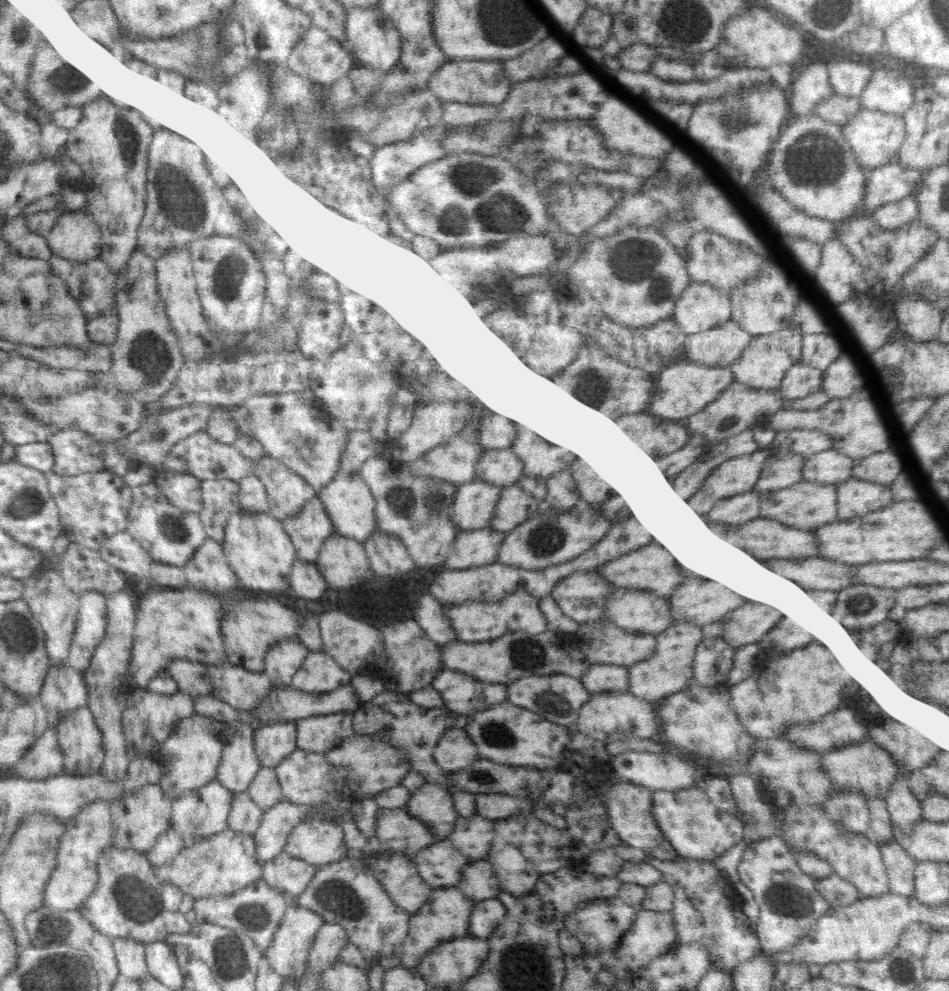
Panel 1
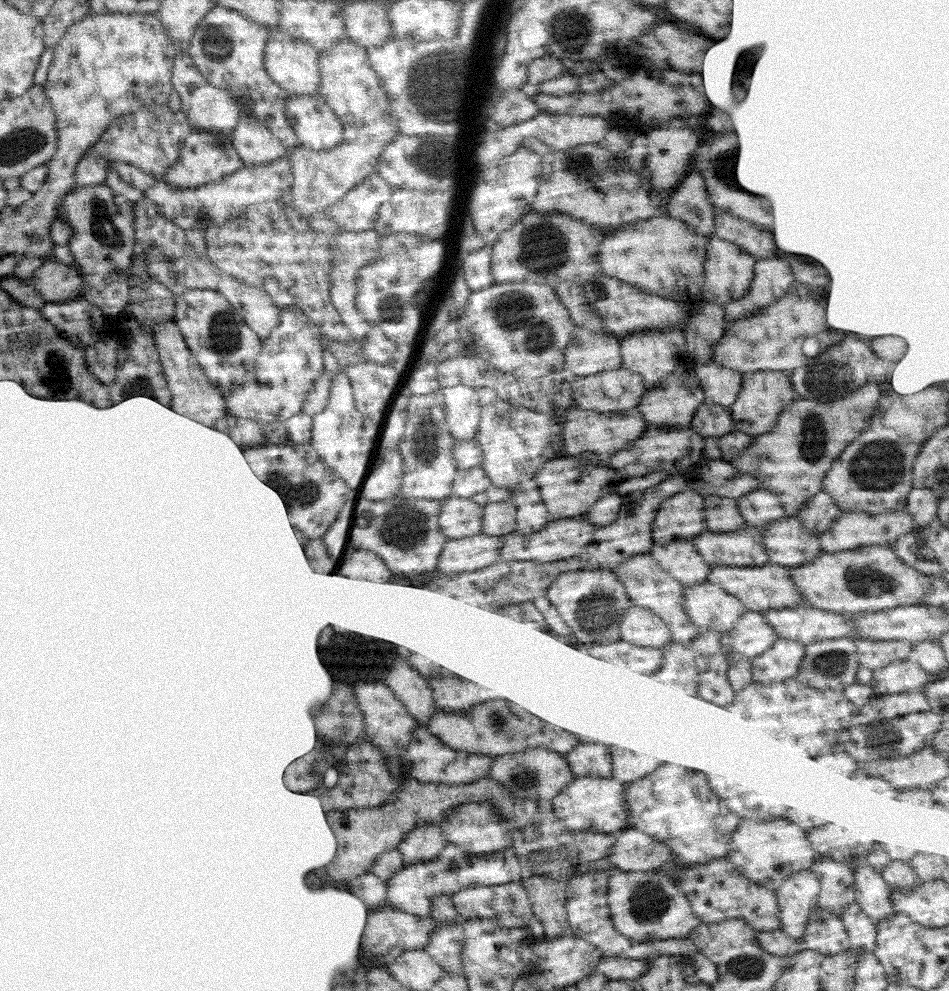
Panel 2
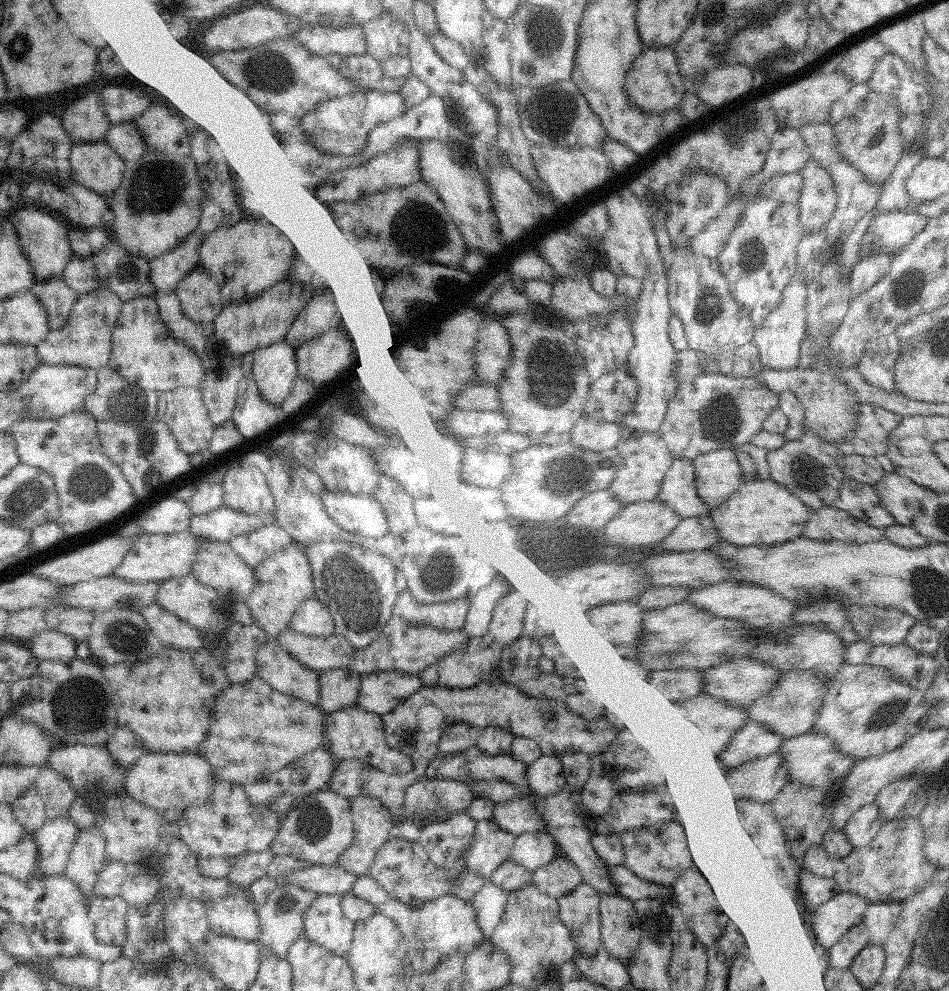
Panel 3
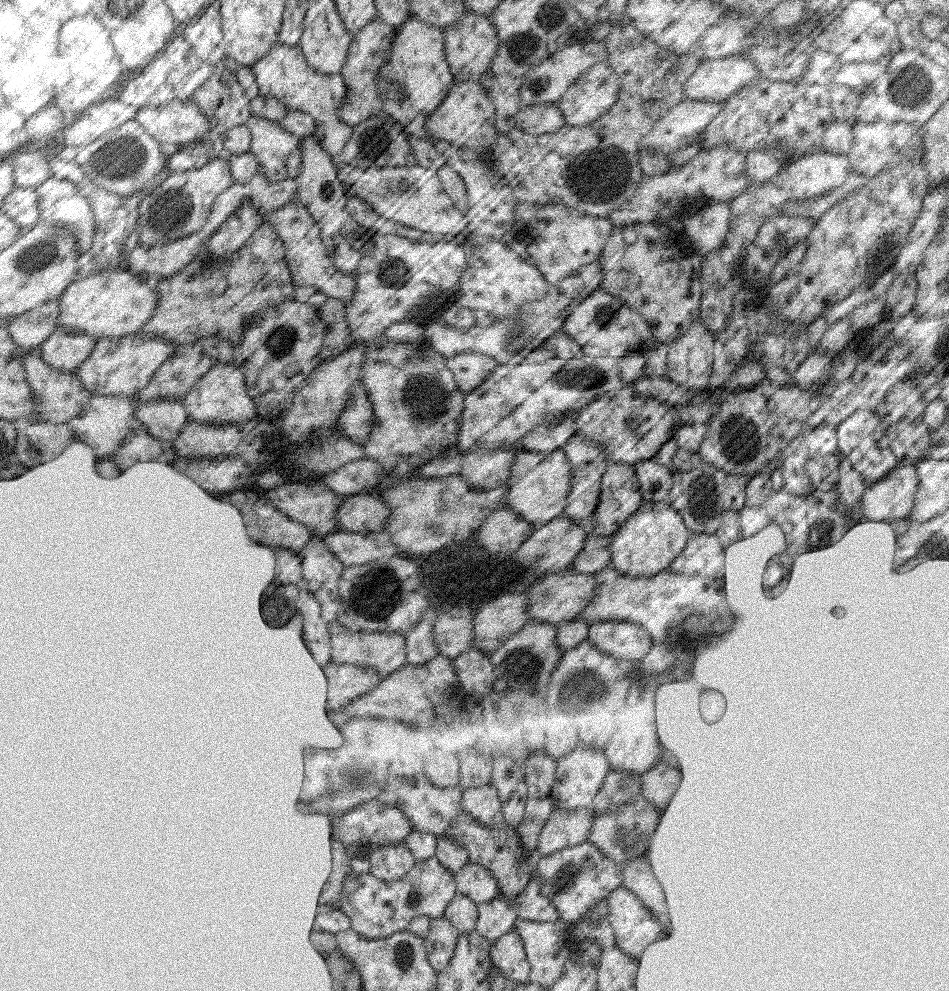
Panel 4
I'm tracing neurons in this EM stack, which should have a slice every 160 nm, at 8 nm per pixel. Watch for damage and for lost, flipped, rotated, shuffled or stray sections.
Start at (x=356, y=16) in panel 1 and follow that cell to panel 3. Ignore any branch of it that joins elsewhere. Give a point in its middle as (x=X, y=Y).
(x=652, y=84)

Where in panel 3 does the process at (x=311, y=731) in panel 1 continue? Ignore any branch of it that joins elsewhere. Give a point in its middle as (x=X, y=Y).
(x=671, y=685)

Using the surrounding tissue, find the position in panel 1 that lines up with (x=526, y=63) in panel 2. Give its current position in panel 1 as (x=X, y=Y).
(x=635, y=43)

